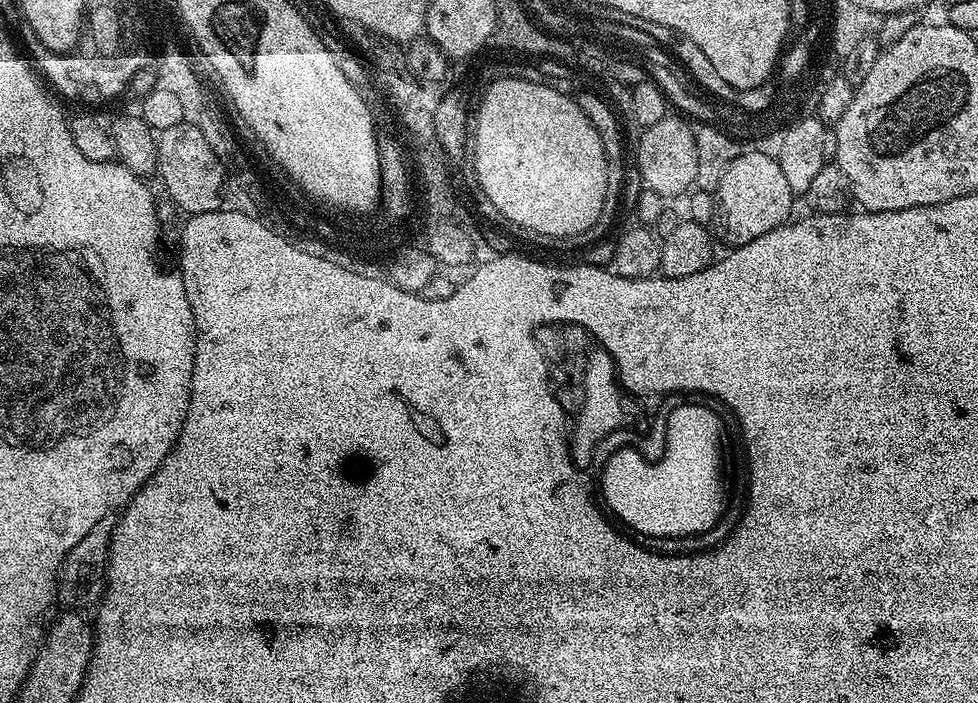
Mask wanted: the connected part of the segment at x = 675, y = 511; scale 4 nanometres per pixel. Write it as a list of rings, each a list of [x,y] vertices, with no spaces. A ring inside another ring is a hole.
[[[680,408],[680,412],[672,416],[672,428],[668,428],[668,456],[662,456],[662,463],[648,468],[640,456],[620,452],[620,456],[608,464],[604,492],[608,492],[608,504],[612,504],[628,524],[636,524],[640,532],[672,536],[672,532],[700,532],[700,528],[708,528],[708,524],[716,520],[716,512],[720,512],[720,428],[716,428],[716,416],[704,412],[704,408]]]

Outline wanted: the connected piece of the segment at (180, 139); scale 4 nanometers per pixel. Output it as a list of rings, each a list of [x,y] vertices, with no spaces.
[[[185,122],[178,126],[170,126],[165,132],[159,133],[156,142],[156,153],[158,154],[158,177],[164,183],[168,196],[184,211],[184,214],[195,214],[198,212],[221,211],[223,200],[226,200],[226,169],[222,162],[212,150],[209,144],[202,143],[202,132],[191,122]]]

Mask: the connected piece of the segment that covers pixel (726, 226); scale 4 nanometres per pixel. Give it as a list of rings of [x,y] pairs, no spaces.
[[[744,150],[736,161],[730,162],[714,191],[714,199],[718,209],[718,224],[720,220],[728,246],[754,242],[754,238],[762,238],[762,234],[770,234],[770,230],[789,223],[793,215],[794,194],[782,175],[782,166],[774,157],[767,157],[757,150]]]

